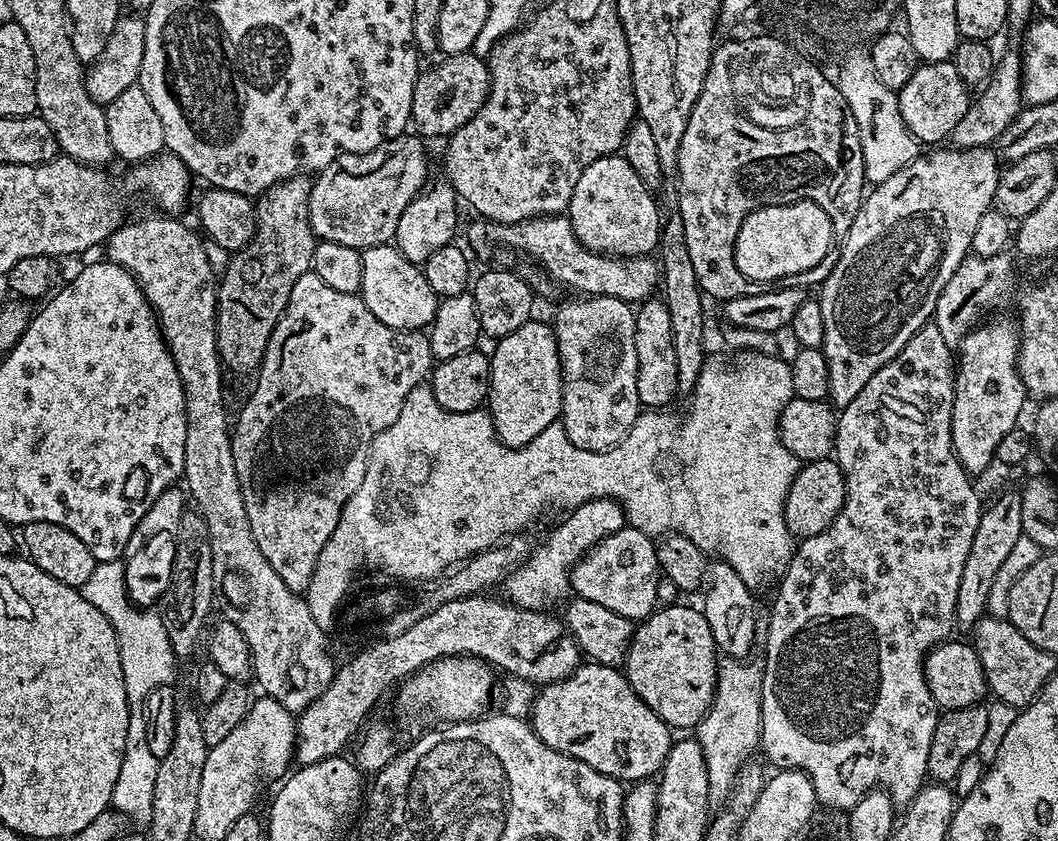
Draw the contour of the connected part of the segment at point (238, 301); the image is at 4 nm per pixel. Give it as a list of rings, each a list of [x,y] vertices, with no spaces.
[[[308,174],[292,176],[255,197],[256,233],[245,248],[231,253],[228,263],[222,269],[216,289],[216,345],[220,362],[229,373],[237,372],[244,376],[247,372],[255,373],[259,369],[270,342],[270,334],[274,334],[274,326],[278,318],[282,318],[286,302],[290,302],[290,290],[294,290],[294,282],[298,282],[298,278],[302,278],[302,274],[309,272],[312,267],[318,243],[310,226],[312,182],[313,177]]]

